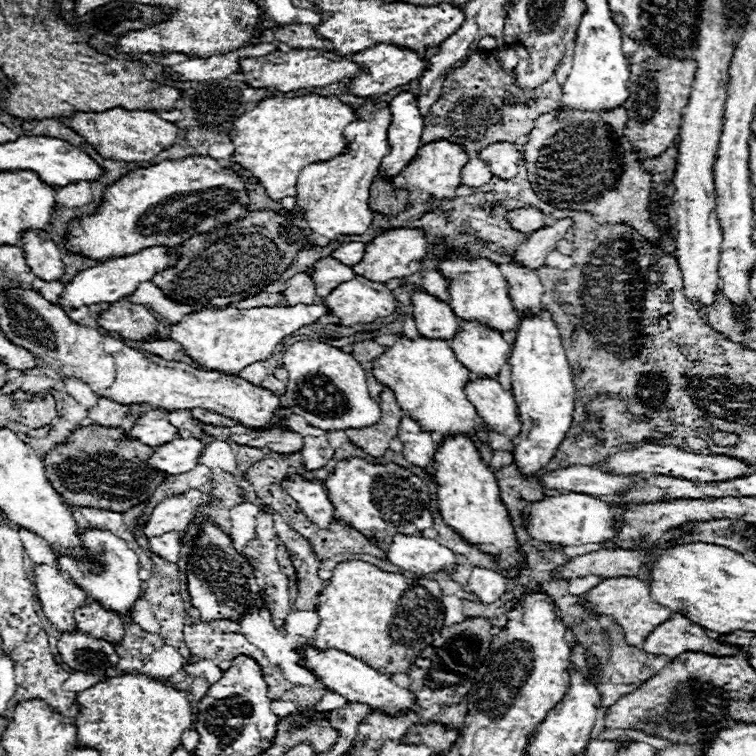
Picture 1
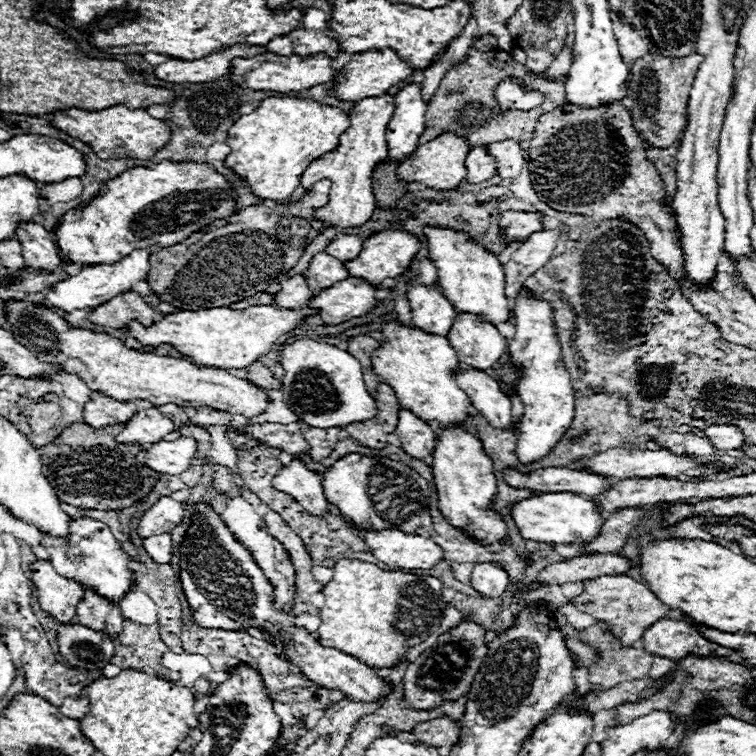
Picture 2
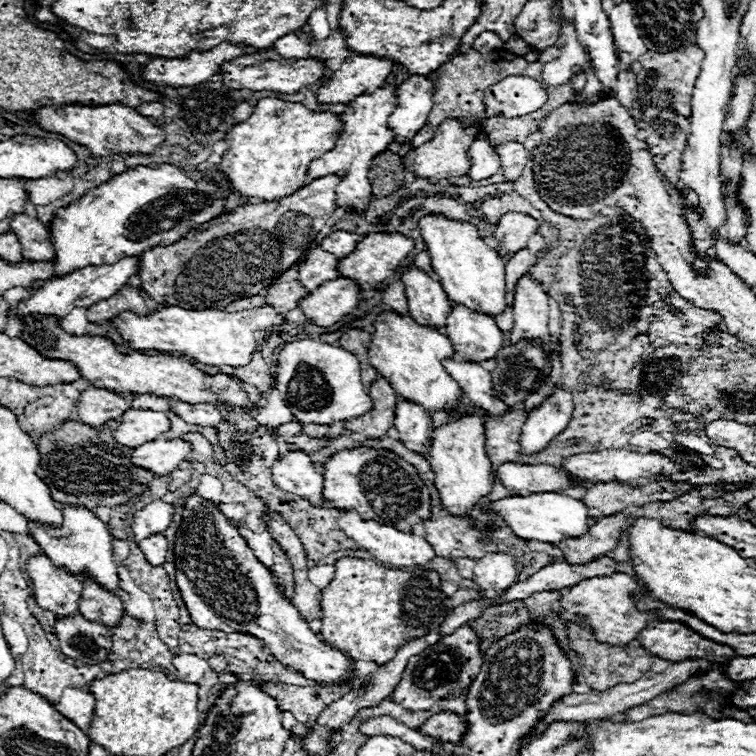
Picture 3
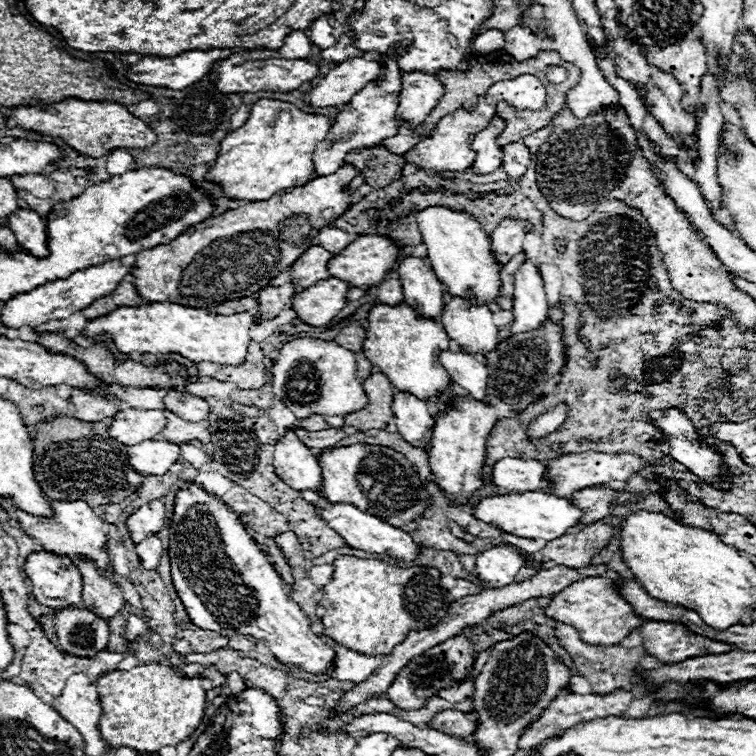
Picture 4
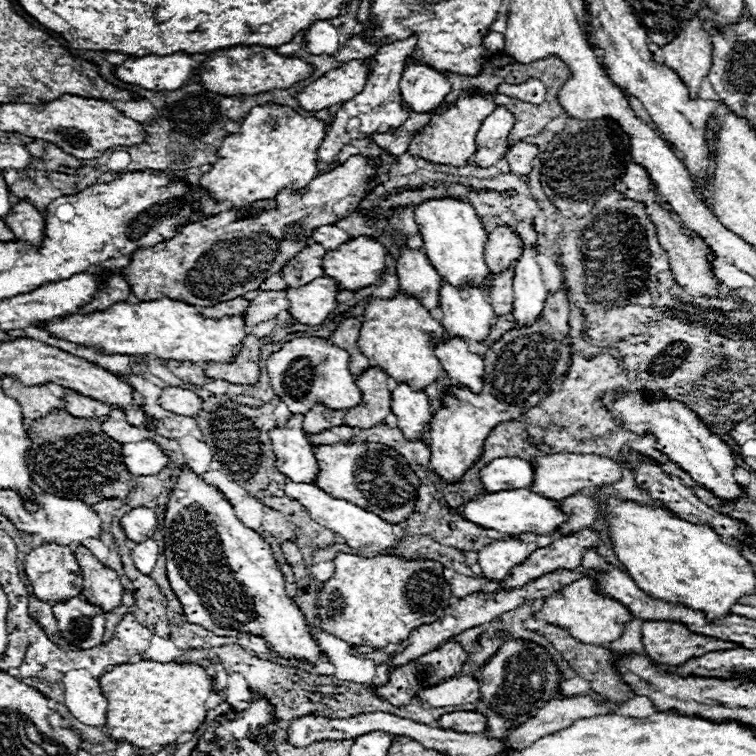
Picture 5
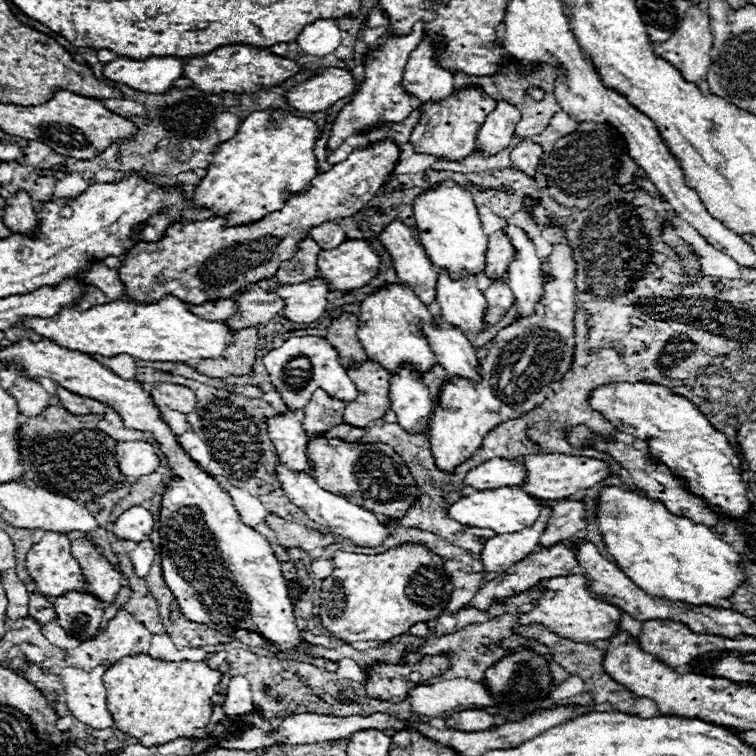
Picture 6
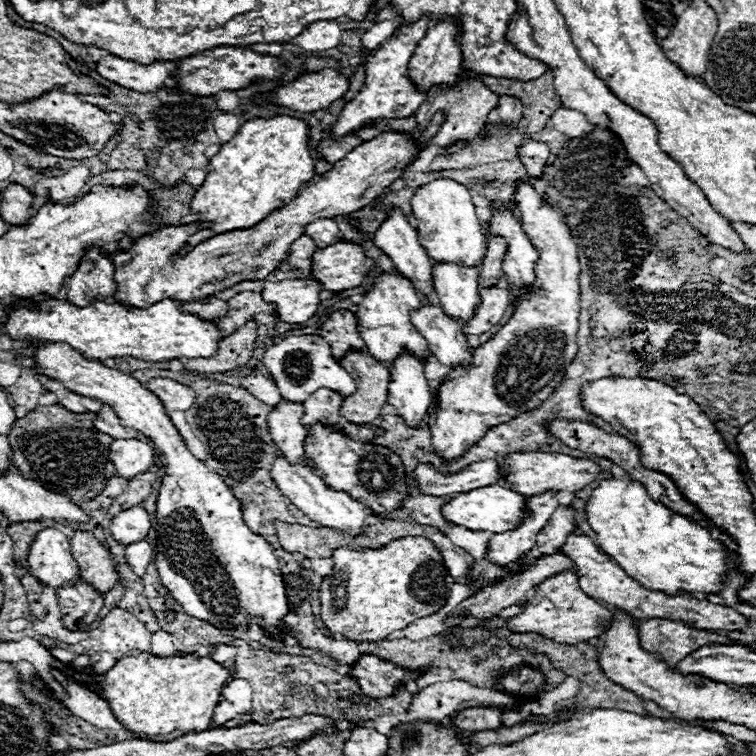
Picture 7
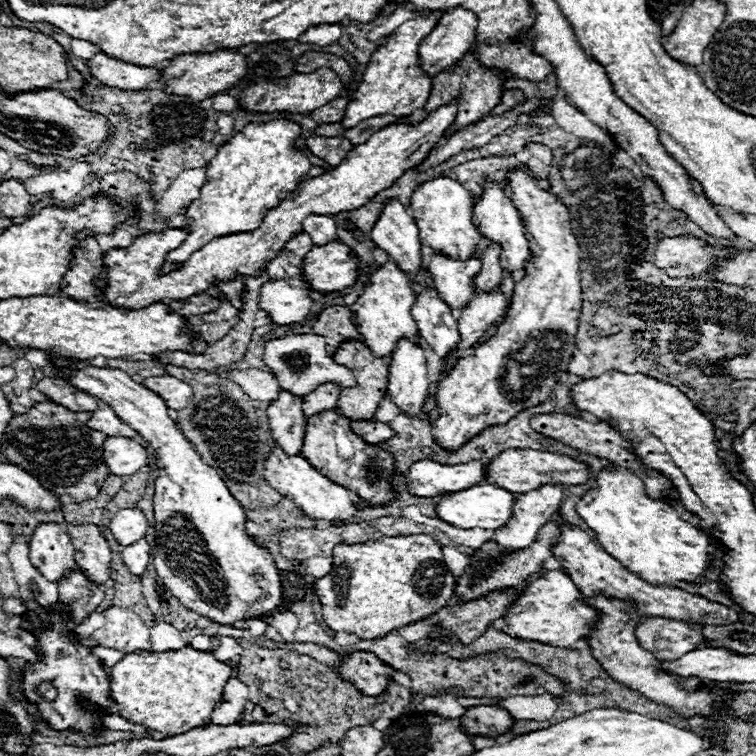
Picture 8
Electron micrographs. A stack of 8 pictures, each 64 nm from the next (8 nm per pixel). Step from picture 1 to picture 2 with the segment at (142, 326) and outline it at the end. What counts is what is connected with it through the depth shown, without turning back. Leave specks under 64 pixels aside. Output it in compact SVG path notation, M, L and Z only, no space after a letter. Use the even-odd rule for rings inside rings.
M124 292L116 298L112 298L106 304L100 304L90 314L90 322L110 328L120 328L128 332L130 322L140 322L142 326L154 324L154 310L136 294L136 292Z

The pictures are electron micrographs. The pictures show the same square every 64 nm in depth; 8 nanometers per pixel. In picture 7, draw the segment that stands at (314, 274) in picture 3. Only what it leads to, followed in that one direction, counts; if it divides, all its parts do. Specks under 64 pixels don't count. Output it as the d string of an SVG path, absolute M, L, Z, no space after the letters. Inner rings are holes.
M310 236L298 238L292 248L290 256L276 268L278 280L300 280L300 278L312 278L312 252L316 252L318 246Z

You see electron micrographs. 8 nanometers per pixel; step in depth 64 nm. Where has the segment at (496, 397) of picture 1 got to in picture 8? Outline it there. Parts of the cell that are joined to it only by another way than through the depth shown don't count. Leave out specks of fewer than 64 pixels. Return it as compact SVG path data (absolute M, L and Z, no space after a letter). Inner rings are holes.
M422 290L416 296L416 304L410 310L422 340L444 360L460 342L458 320L452 318L452 310L438 298L436 290Z

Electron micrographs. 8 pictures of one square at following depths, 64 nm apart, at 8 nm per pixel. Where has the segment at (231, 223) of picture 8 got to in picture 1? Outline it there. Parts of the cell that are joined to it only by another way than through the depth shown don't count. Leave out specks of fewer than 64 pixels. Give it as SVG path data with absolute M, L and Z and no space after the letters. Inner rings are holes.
M306 94L296 98L264 98L250 112L236 118L230 140L236 148L232 162L252 172L272 200L296 196L296 180L304 166L326 162L346 152L344 128L354 122L354 110L336 96Z

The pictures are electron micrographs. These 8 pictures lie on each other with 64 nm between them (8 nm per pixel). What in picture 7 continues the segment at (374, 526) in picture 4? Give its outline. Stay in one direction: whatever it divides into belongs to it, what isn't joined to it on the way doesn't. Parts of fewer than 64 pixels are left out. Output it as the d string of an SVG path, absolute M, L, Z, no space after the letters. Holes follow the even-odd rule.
M276 458L276 462L272 464L272 480L280 488L280 492L286 494L298 506L298 510L302 510L310 520L314 520L322 526L334 528L334 530L344 530L346 534L362 534L364 532L370 510L364 508L360 502L352 500L346 492L336 492L336 490L328 488L322 482L322 478L316 476L308 466L304 466L304 464L292 466L292 464L288 464L288 460Z

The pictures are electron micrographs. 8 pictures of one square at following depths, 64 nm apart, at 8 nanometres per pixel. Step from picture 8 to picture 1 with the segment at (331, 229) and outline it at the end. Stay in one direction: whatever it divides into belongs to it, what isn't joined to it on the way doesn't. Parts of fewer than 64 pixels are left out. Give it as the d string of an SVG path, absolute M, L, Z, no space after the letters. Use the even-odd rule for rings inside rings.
M342 242L342 244L334 250L332 256L334 256L336 260L344 262L346 266L354 266L354 264L358 264L358 262L362 260L362 256L364 256L364 244L360 244L360 242Z

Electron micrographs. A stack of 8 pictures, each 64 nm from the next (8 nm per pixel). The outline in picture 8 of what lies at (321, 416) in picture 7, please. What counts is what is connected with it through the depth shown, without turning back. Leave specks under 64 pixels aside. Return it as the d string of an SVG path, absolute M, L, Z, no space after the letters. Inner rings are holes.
M322 384L302 400L304 418L308 420L314 414L320 414L322 410L336 410L336 402L340 396L340 388L334 384Z

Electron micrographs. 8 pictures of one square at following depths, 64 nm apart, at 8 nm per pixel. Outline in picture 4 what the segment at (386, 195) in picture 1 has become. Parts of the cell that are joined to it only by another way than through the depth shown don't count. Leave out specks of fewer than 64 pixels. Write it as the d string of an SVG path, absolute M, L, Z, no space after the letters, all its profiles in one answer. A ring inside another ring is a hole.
M382 146L364 150L362 154L348 154L346 162L356 164L358 168L364 168L365 182L374 190L380 190L392 184L394 180L398 180L404 168L404 158L384 150Z

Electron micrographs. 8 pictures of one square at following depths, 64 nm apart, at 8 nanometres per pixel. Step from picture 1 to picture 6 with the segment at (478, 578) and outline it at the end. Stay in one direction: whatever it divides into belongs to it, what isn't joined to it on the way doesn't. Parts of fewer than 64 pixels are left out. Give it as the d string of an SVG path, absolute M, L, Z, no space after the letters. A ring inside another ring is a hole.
M546 500L542 504L546 510L542 510L538 522L532 528L520 530L516 534L498 534L498 536L486 540L486 544L480 552L484 572L504 574L512 564L524 560L528 554L538 550L540 534L544 532L546 522L552 512L552 508L546 504Z

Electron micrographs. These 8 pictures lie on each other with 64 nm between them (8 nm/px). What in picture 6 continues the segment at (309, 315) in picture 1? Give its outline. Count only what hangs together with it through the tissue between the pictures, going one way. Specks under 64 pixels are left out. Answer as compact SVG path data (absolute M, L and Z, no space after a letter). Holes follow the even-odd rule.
M166 296L152 304L136 304L116 300L110 304L94 306L78 312L74 308L62 308L54 318L26 318L26 330L36 330L42 338L52 338L64 348L80 350L86 354L118 356L128 354L138 360L162 360L162 362L192 362L204 358L222 358L228 344L234 342L234 332L226 322L204 320L188 310L186 302L174 296Z

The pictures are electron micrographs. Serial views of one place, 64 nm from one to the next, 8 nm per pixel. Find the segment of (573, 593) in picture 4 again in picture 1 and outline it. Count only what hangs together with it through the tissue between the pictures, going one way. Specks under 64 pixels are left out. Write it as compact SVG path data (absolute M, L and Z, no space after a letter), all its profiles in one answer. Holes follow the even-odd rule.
M616 576L616 578L604 578L598 586L586 592L586 600L598 614L614 616L616 622L624 628L626 642L630 646L642 646L644 638L660 626L660 622L666 622L672 616L672 610L652 602L650 598L650 582L638 580L632 576Z

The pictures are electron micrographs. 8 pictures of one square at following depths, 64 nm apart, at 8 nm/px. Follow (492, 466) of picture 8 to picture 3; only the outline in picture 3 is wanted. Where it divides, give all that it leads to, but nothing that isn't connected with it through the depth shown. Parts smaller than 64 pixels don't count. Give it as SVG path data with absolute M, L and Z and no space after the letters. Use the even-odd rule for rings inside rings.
M612 448L612 450L602 450L602 452L590 452L590 454L576 454L564 460L564 470L572 474L578 480L592 480L592 482L634 482L638 478L652 478L654 474L676 474L682 472L684 468L674 464L668 456L662 456L658 452L650 454L640 454L640 452L630 452L624 448Z

